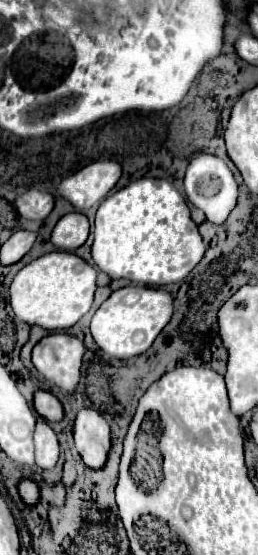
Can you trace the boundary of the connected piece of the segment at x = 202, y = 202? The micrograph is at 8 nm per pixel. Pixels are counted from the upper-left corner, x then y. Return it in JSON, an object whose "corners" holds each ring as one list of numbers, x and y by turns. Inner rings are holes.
{"corners":[[197,154,191,158,187,172,185,172,185,194,187,200,205,212,207,220,213,224,223,224,229,216,229,212,235,208,237,202,237,182,233,178,233,172,227,168,227,164,213,156,213,154]]}

